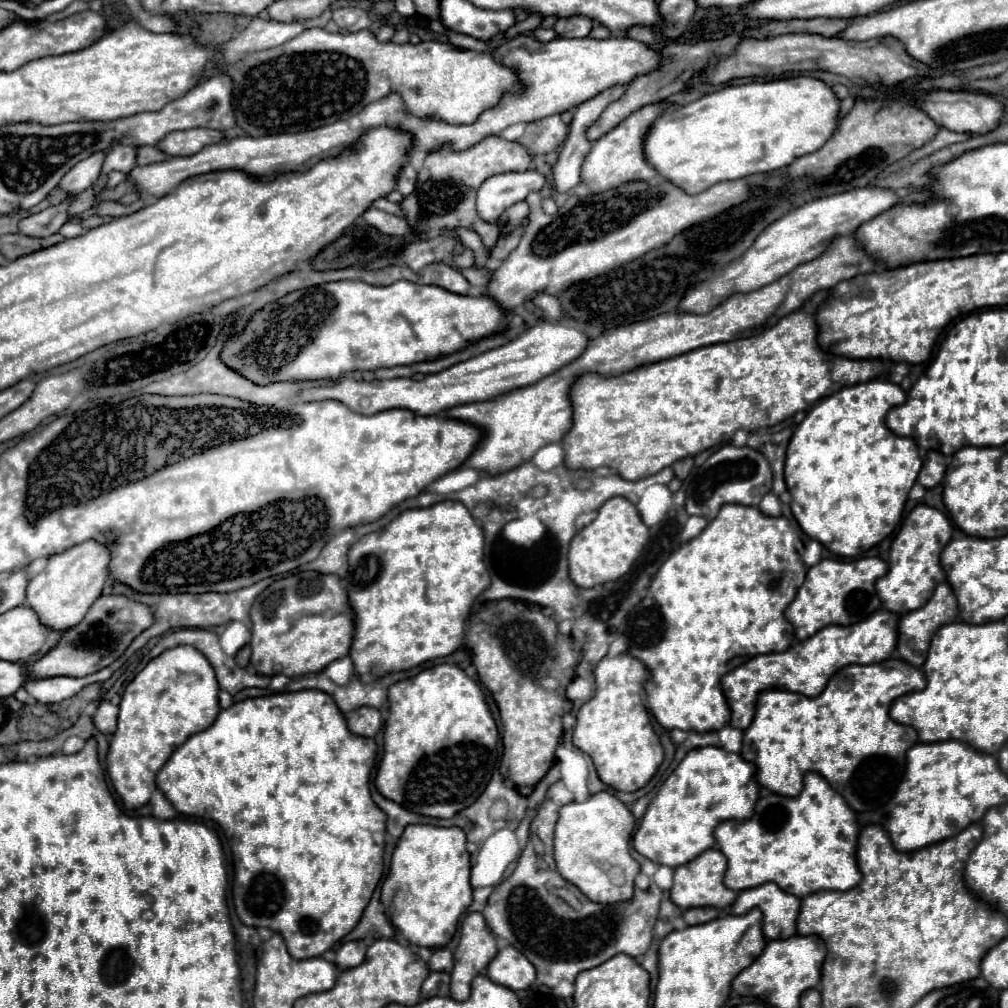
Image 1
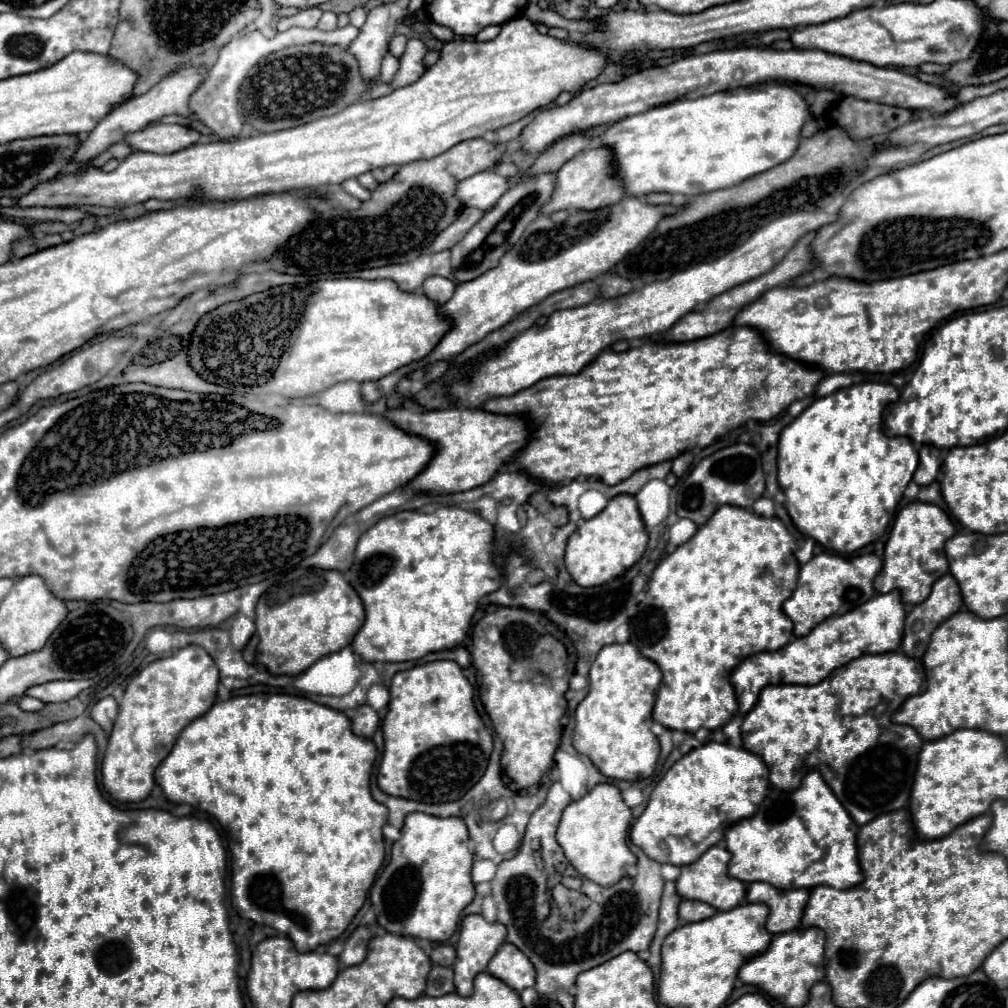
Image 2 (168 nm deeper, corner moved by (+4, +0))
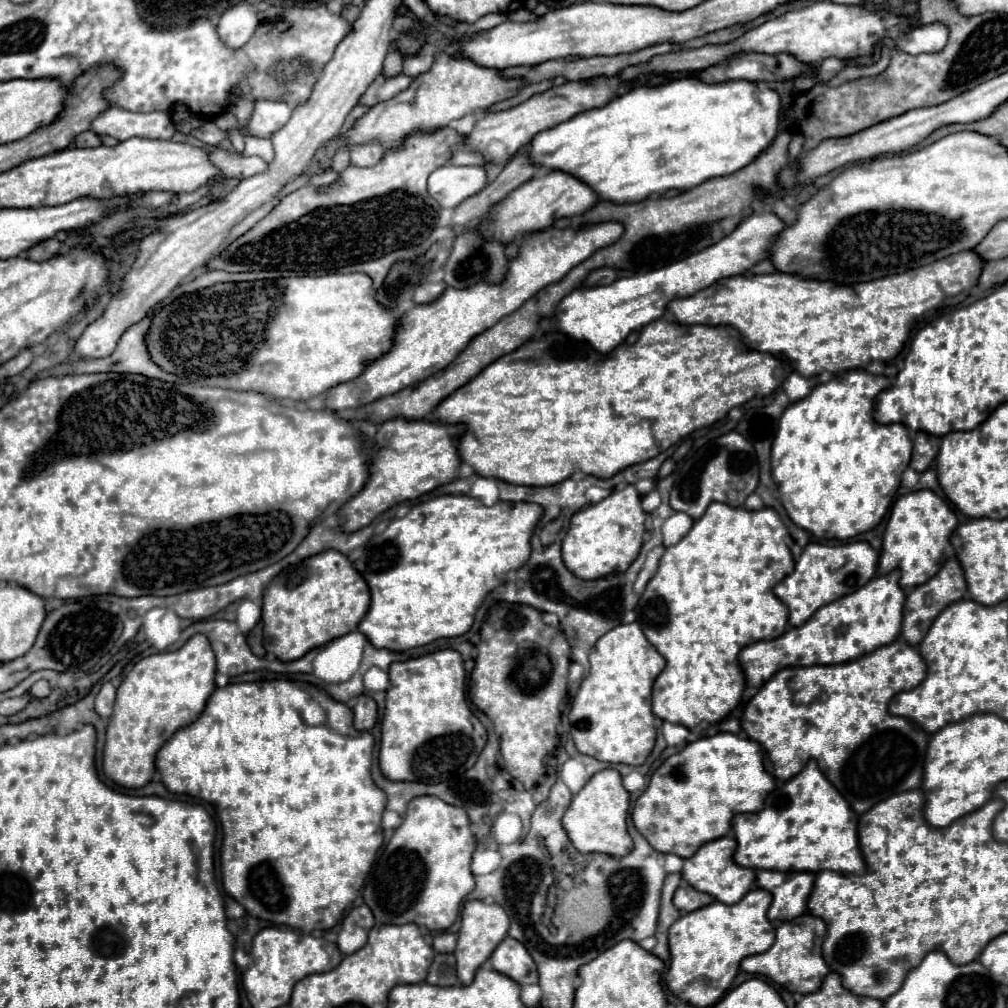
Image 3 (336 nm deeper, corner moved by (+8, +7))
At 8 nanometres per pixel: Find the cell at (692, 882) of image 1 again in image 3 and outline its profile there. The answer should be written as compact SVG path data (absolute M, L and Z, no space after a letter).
M721 837L703 845L693 857L685 859L683 879L695 887L697 891L705 891L713 895L717 901L733 905L737 903L753 885L755 885L755 869L741 867L733 861L733 853L737 849L737 841L733 837Z

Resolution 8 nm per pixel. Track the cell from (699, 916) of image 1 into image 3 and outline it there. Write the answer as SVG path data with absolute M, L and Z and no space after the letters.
M683 885L675 891L675 897L673 897L673 905L679 909L679 911L695 911L695 909L701 909L703 905L709 905L713 901L713 897L709 893L701 893L697 889L693 889L691 885Z

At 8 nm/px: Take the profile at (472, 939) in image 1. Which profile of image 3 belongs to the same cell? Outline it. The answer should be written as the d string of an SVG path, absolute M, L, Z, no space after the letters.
M467 901L461 909L461 931L457 939L455 959L457 959L457 977L463 985L469 985L475 977L475 971L491 957L495 947L507 937L509 919L505 909L499 903L485 903L485 901Z

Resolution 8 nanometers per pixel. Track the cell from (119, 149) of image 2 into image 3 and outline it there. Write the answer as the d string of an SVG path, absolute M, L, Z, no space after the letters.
M83 131L75 137L75 147L97 147L99 145L99 135L91 131Z

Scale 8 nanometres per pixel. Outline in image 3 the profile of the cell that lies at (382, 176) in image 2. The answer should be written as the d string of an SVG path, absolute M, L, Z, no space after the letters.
M371 141L365 145L353 145L351 149L351 163L355 165L375 165L379 157L383 157L385 149L379 141Z

